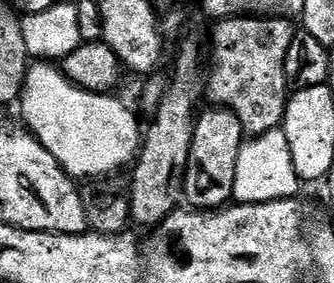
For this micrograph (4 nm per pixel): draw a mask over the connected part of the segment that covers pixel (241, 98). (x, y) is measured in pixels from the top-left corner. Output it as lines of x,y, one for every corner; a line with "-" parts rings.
235,17
215,22
214,26
214,48
208,51
208,74
206,75
206,89
204,92
207,100
215,107
227,107
236,117
240,117
240,125
247,136
257,137
269,131
279,130
283,126
286,117
286,101
288,88
286,85
286,74
284,73
284,57
288,57
288,45
292,45
296,34
296,27
293,27
291,20
286,17

